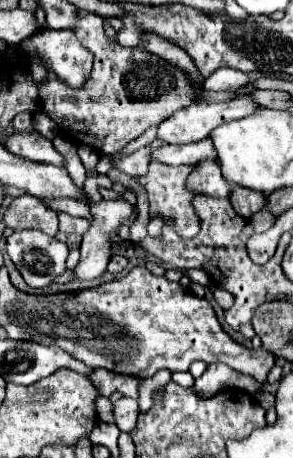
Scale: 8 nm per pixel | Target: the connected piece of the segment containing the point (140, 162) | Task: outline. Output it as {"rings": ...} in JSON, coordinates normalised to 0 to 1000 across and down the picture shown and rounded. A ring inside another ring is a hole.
{"rings":[[[532,297],[512,314],[471,325],[464,334],[451,334],[444,343],[410,347],[410,352],[396,356],[396,365],[403,365],[403,369],[416,369],[423,378],[451,382],[451,386],[491,386],[491,382],[505,378],[505,336],[560,317],[563,312]]]}

